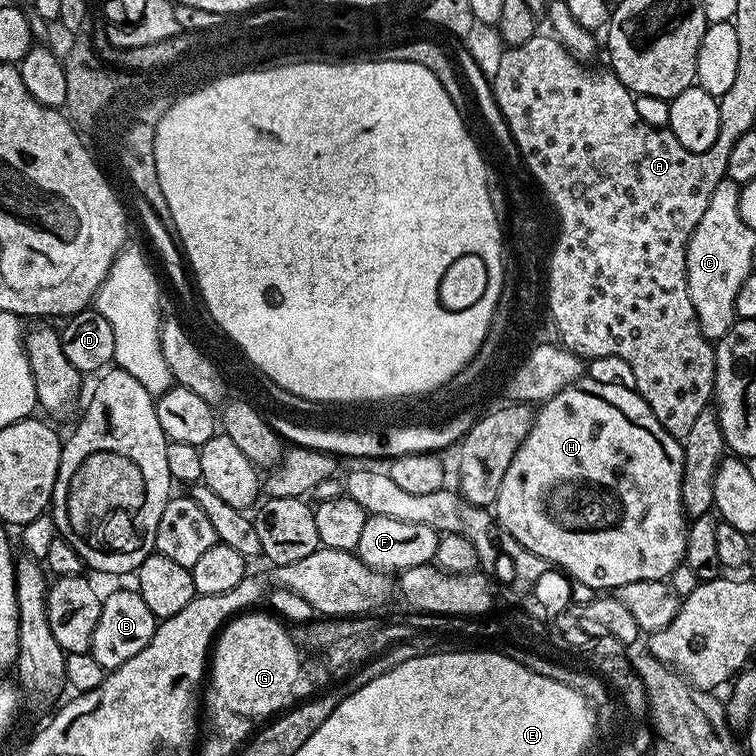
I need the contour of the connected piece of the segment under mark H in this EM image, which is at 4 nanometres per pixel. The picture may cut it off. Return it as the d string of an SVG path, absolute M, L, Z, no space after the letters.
M584 378L579 383L566 386L561 392L554 394L549 400L539 405L532 417L530 434L518 446L518 454L510 462L506 474L502 478L502 486L496 495L494 516L503 531L515 538L526 550L541 556L549 565L565 568L569 577L584 582L595 590L609 588L615 590L626 586L626 582L642 582L643 580L668 580L672 571L684 559L686 538L688 537L689 517L684 515L682 502L682 470L684 469L684 445L677 437L671 436L658 418L646 406L646 402L638 395L635 387L624 384L603 384L600 380Z

